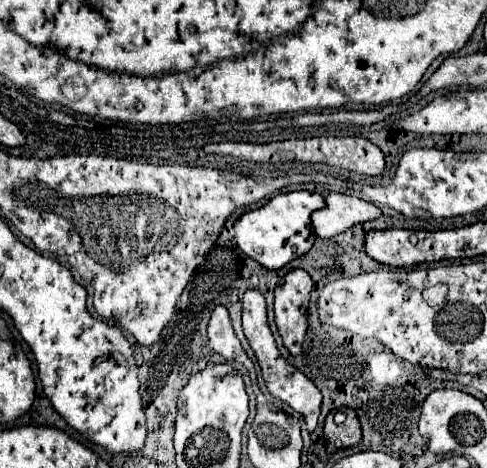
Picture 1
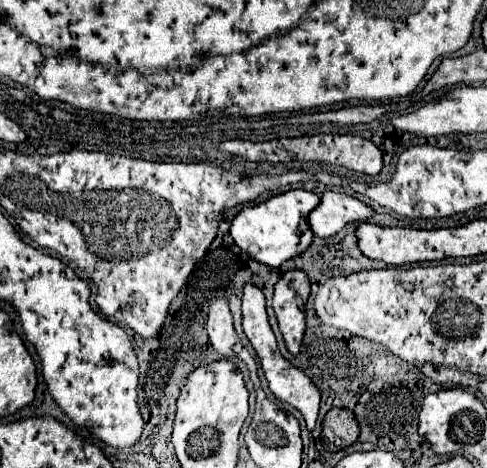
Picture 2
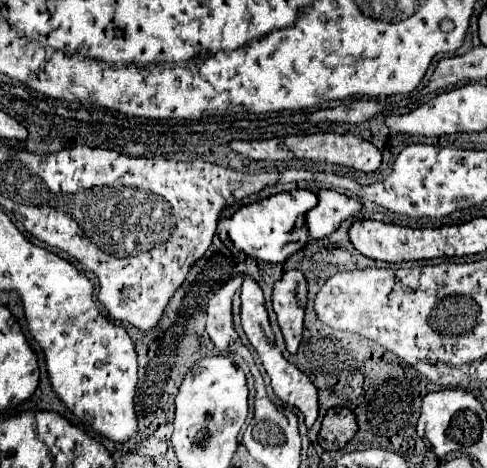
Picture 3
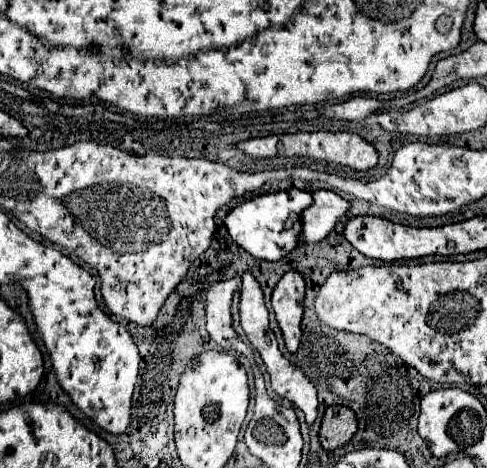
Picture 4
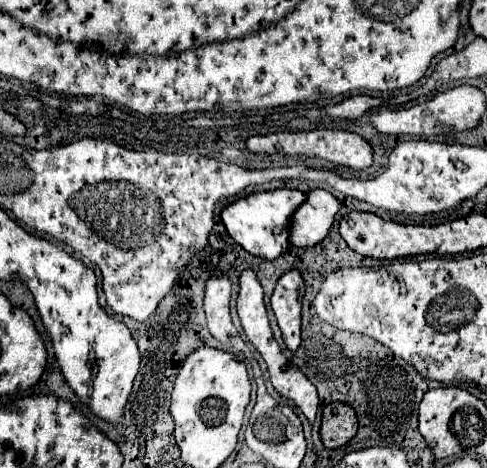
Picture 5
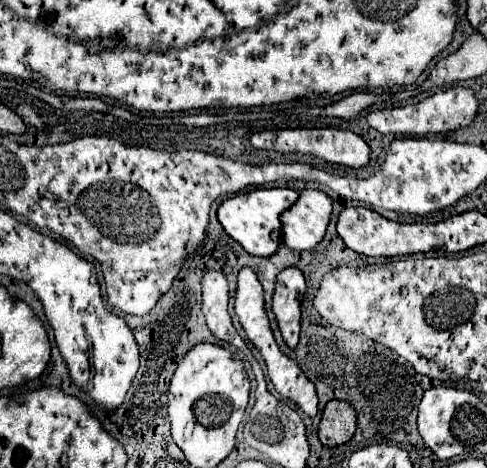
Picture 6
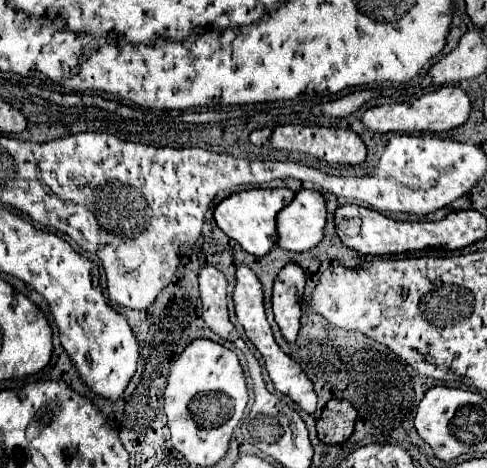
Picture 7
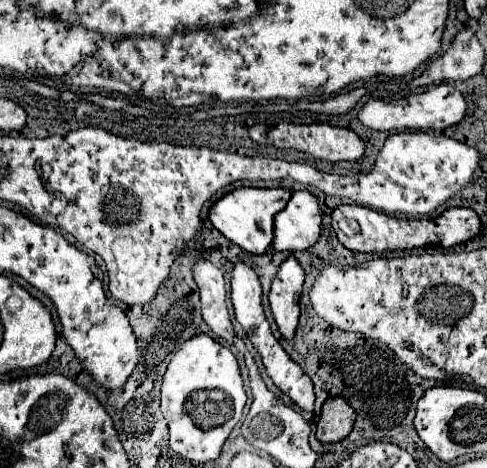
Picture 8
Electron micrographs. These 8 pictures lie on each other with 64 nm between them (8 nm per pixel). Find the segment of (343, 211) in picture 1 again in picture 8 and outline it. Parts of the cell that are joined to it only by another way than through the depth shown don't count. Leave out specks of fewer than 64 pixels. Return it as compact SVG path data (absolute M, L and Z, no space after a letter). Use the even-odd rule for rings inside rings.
M308 190L292 192L286 208L274 216L272 248L282 252L306 250L316 244L320 236L320 206Z

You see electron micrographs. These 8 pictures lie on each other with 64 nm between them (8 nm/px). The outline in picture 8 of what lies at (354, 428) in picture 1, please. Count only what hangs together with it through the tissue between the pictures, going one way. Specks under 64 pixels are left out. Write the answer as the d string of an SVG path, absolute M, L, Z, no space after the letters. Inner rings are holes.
M340 396L328 398L322 406L322 414L318 420L318 440L320 442L340 442L344 440L354 426L356 412L354 408Z

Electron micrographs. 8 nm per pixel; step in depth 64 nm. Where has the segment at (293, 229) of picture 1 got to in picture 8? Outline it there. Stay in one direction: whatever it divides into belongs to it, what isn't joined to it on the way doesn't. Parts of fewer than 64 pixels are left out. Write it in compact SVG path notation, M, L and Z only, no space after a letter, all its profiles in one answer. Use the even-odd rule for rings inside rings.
M240 186L232 192L224 194L216 200L208 212L208 220L212 226L226 236L230 242L238 244L250 254L264 254L272 244L274 234L274 214L284 208L290 200L290 192L284 188L254 188L254 186Z

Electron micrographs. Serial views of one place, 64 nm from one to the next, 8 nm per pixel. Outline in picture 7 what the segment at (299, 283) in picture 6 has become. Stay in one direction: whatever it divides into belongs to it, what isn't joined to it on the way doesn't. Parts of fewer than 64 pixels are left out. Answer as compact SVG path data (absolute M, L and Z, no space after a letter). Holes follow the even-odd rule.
M288 262L276 276L272 290L272 310L282 336L294 342L300 330L300 302L306 276L296 262Z

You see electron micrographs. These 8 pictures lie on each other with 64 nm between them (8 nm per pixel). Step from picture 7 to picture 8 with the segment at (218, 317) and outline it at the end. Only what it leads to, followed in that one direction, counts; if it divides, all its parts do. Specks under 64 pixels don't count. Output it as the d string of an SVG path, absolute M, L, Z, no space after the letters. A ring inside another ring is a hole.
M198 260L192 266L192 272L194 272L194 282L198 286L198 292L200 292L204 322L212 328L216 336L234 344L236 334L234 334L228 308L226 308L226 288L224 288L224 276L220 268L216 268L208 260Z

